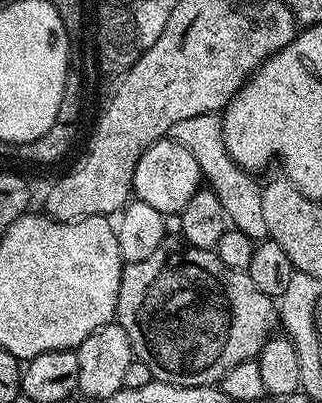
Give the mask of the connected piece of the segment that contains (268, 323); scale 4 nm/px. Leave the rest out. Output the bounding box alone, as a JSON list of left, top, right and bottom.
[116,246,279,386]

